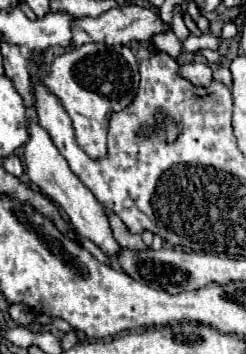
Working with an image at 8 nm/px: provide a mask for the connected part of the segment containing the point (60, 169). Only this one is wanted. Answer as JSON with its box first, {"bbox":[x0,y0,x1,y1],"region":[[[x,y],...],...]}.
{"bbox":[24,120,120,256],"region":[[[28,120],[28,132],[30,140],[24,144],[24,164],[26,164],[26,174],[32,184],[36,184],[42,194],[52,198],[60,208],[68,214],[72,226],[76,232],[80,232],[84,238],[92,240],[104,254],[118,256],[120,254],[120,244],[116,244],[116,238],[112,236],[112,228],[108,228],[108,214],[106,208],[94,198],[94,194],[78,180],[78,176],[68,168],[64,156],[58,152],[58,148],[52,144],[50,136],[40,128],[38,124],[32,124]]]}

